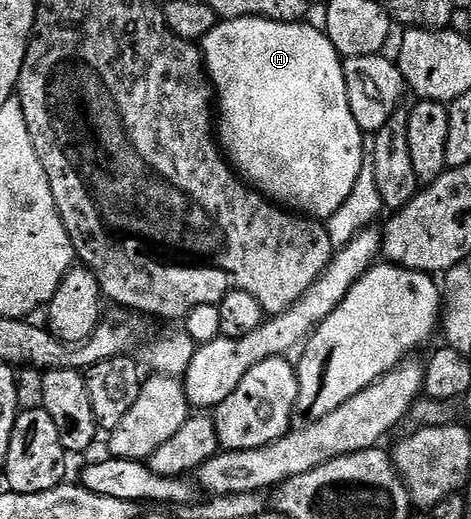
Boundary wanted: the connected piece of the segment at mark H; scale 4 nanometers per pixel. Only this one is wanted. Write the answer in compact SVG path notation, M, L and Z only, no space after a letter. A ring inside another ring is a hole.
M257 16L226 18L206 35L200 47L208 79L216 93L216 136L226 159L263 196L295 213L305 214L311 218L329 218L336 214L336 210L340 210L340 206L344 206L348 194L352 194L352 186L356 186L356 178L360 178L362 159L368 148L367 145L362 145L364 139L362 127L356 122L356 118L352 118L343 57L339 56L321 27L313 28L306 23Z

